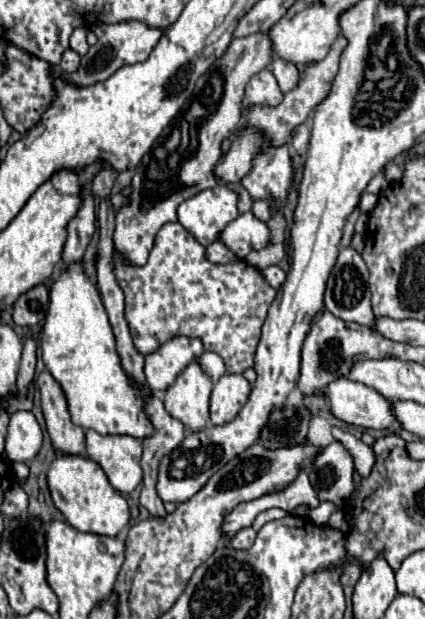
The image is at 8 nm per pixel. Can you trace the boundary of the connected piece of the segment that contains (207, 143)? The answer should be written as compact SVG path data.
M265 32L233 38L227 52L197 80L195 92L175 120L167 124L161 138L155 140L151 152L143 156L131 182L131 204L123 206L115 216L115 252L125 262L133 266L147 264L159 228L167 222L177 222L177 206L217 184L213 166L221 158L223 140L233 136L239 126L243 90L251 76L271 64L271 52L271 38Z

